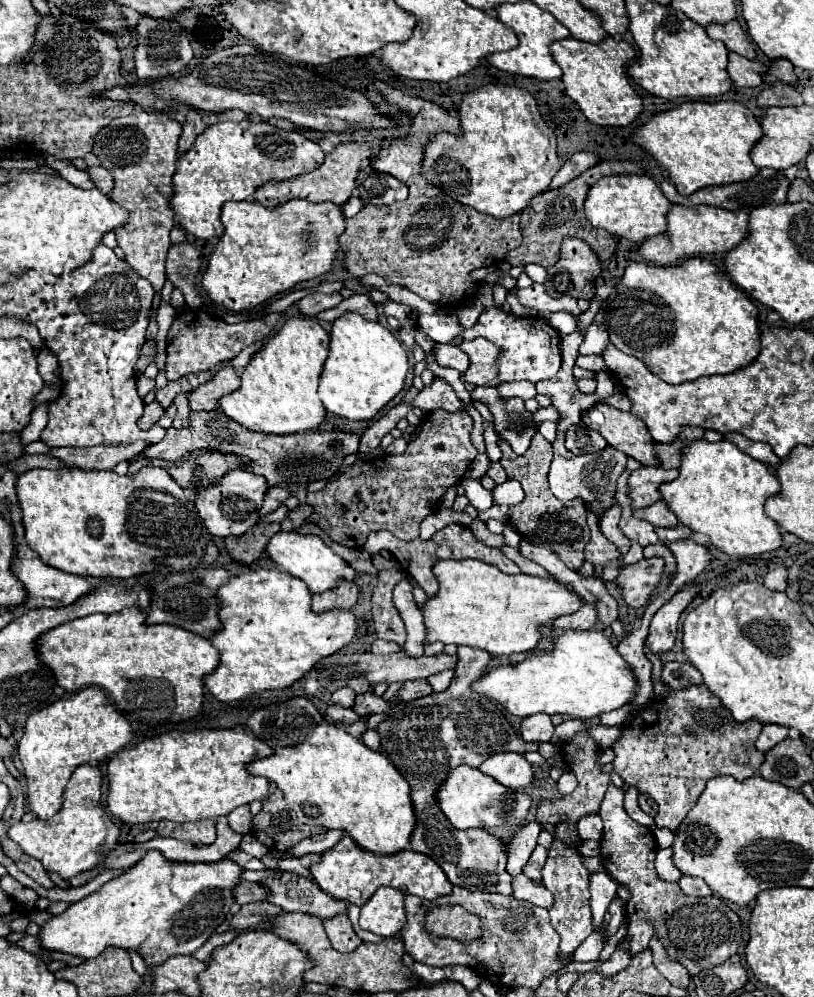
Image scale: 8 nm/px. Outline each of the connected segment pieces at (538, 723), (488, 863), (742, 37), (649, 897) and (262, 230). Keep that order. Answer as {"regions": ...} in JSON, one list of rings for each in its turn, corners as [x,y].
{"regions":[[[[537,713],[537,715],[527,717],[521,723],[521,737],[525,741],[551,741],[551,737],[553,737],[551,717],[545,713]]],[[[459,647],[459,663],[451,685],[441,693],[431,693],[419,701],[401,703],[391,707],[383,697],[377,697],[373,689],[357,695],[353,709],[367,711],[365,715],[385,713],[387,721],[379,725],[383,737],[383,753],[397,767],[397,771],[411,785],[411,799],[417,813],[417,827],[411,837],[411,849],[431,857],[447,875],[447,879],[465,889],[481,889],[487,893],[513,895],[513,877],[505,871],[507,849],[491,833],[479,831],[459,831],[449,825],[449,819],[437,809],[437,787],[447,777],[453,767],[471,765],[479,767],[491,753],[515,751],[525,753],[525,741],[515,733],[515,729],[505,719],[501,707],[489,697],[481,697],[471,691],[471,683],[481,677],[491,661],[491,655],[481,649]]],[[[731,21],[727,25],[709,25],[705,31],[711,39],[723,41],[729,51],[735,51],[747,59],[757,59],[753,41],[749,39],[749,35],[741,29],[741,25],[737,21]]],[[[609,785],[603,803],[601,803],[601,819],[603,819],[603,837],[601,837],[601,865],[607,869],[607,873],[617,881],[631,889],[633,897],[625,905],[625,921],[629,921],[627,937],[631,939],[629,951],[623,947],[617,947],[617,951],[611,955],[607,963],[601,963],[597,967],[599,973],[615,975],[625,965],[631,963],[631,957],[637,951],[647,949],[649,939],[657,931],[661,943],[665,945],[671,959],[677,959],[691,975],[697,975],[703,969],[715,967],[717,963],[727,961],[731,955],[737,953],[741,941],[743,941],[743,929],[741,919],[733,911],[731,903],[711,895],[711,897],[693,897],[685,895],[677,883],[667,883],[659,879],[655,871],[655,855],[657,855],[657,843],[651,831],[639,823],[635,823],[625,807],[623,807],[623,795],[625,791]]],[[[301,199],[287,201],[275,209],[267,209],[257,201],[229,201],[223,205],[221,221],[225,235],[209,257],[201,285],[217,305],[235,313],[249,311],[301,281],[329,273],[341,249],[339,235],[345,231],[339,205]]]]}

